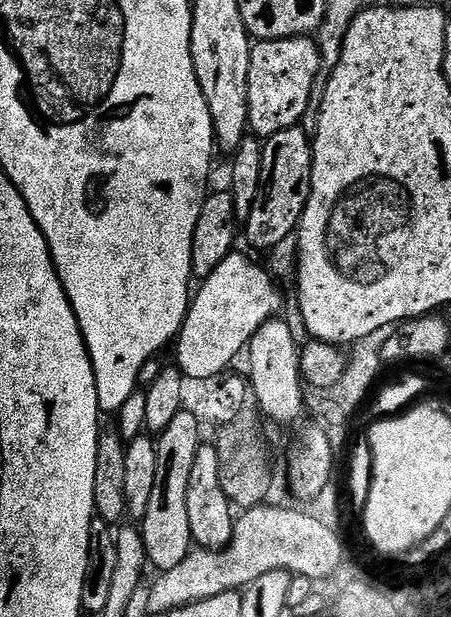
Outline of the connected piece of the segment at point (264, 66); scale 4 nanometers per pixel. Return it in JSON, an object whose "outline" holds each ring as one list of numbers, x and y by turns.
{"outline":[[290,36,284,40,261,40,252,47,249,62,249,114,247,122,256,137,266,138,281,134,281,130,296,127,313,98,315,79,321,76,319,47,307,36]]}

